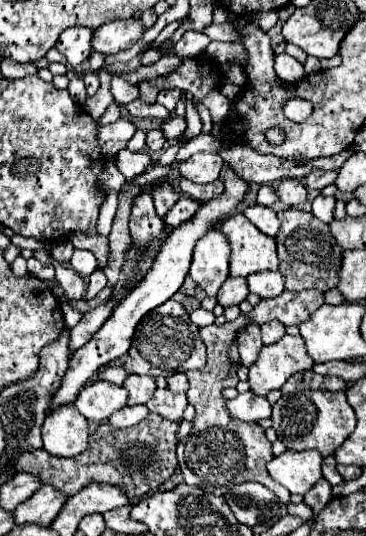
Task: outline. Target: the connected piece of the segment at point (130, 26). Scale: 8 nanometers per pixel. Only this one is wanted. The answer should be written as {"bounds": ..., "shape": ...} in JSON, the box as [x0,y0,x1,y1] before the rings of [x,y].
{"bounds":[94,18,144,54],"shape":[[[140,18],[114,20],[110,24],[100,26],[94,32],[94,50],[102,54],[116,54],[132,48],[144,36],[144,24]]]}

